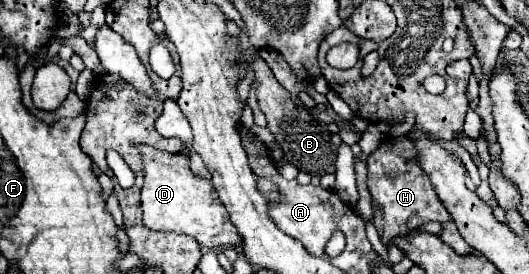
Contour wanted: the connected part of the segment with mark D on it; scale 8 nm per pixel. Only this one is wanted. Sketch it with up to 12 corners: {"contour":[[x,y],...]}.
{"contour":[[139,146],[151,230],[205,248],[239,234],[189,156]]}

